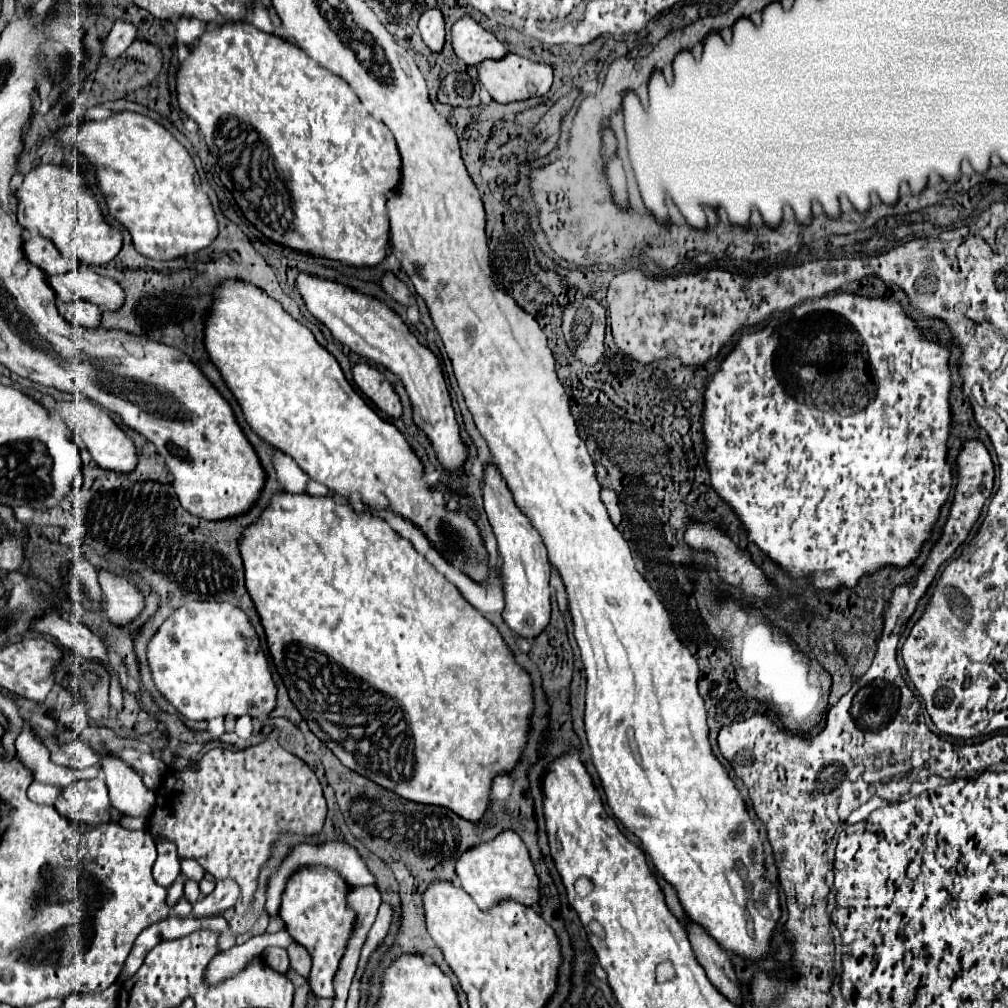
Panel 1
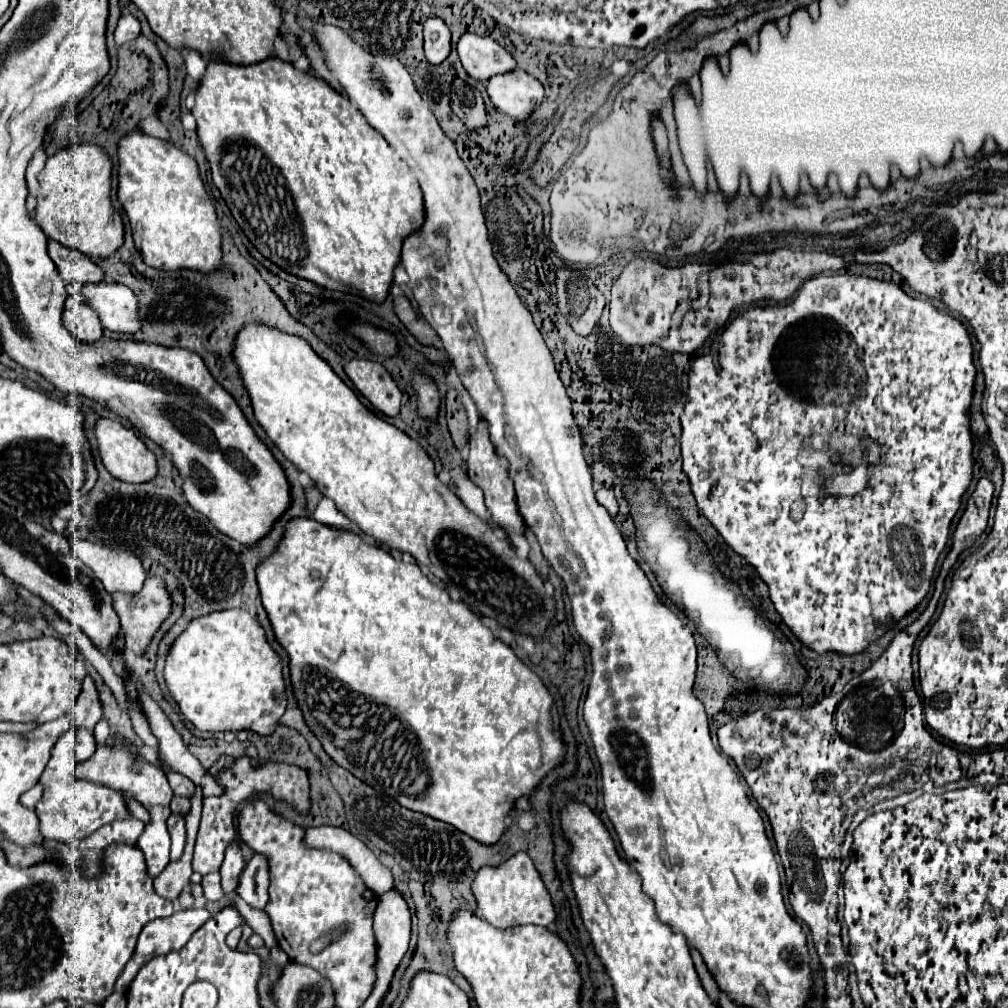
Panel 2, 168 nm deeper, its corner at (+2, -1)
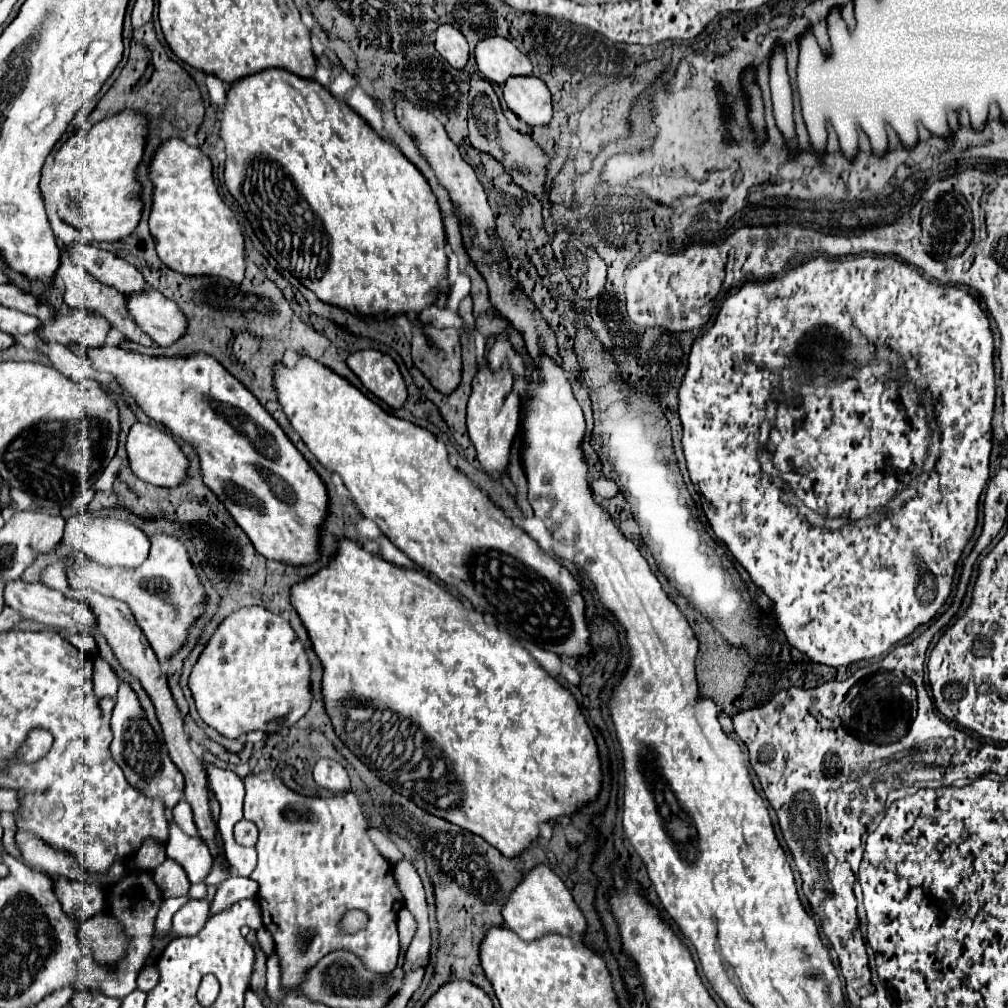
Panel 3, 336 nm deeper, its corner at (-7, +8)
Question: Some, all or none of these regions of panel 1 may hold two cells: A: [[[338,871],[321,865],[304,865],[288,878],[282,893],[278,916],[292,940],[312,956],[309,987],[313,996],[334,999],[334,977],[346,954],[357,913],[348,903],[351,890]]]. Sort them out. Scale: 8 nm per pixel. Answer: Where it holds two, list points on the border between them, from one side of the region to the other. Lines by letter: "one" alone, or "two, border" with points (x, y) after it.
A: one

